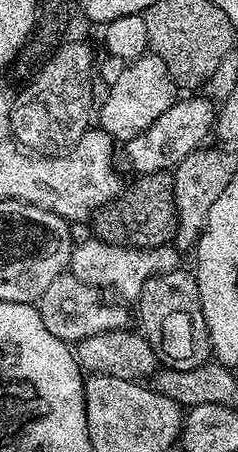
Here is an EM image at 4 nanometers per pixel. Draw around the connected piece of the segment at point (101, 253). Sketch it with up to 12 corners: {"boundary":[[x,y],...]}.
{"boundary":[[72,247],[69,272],[120,301],[180,267],[180,249]]}

